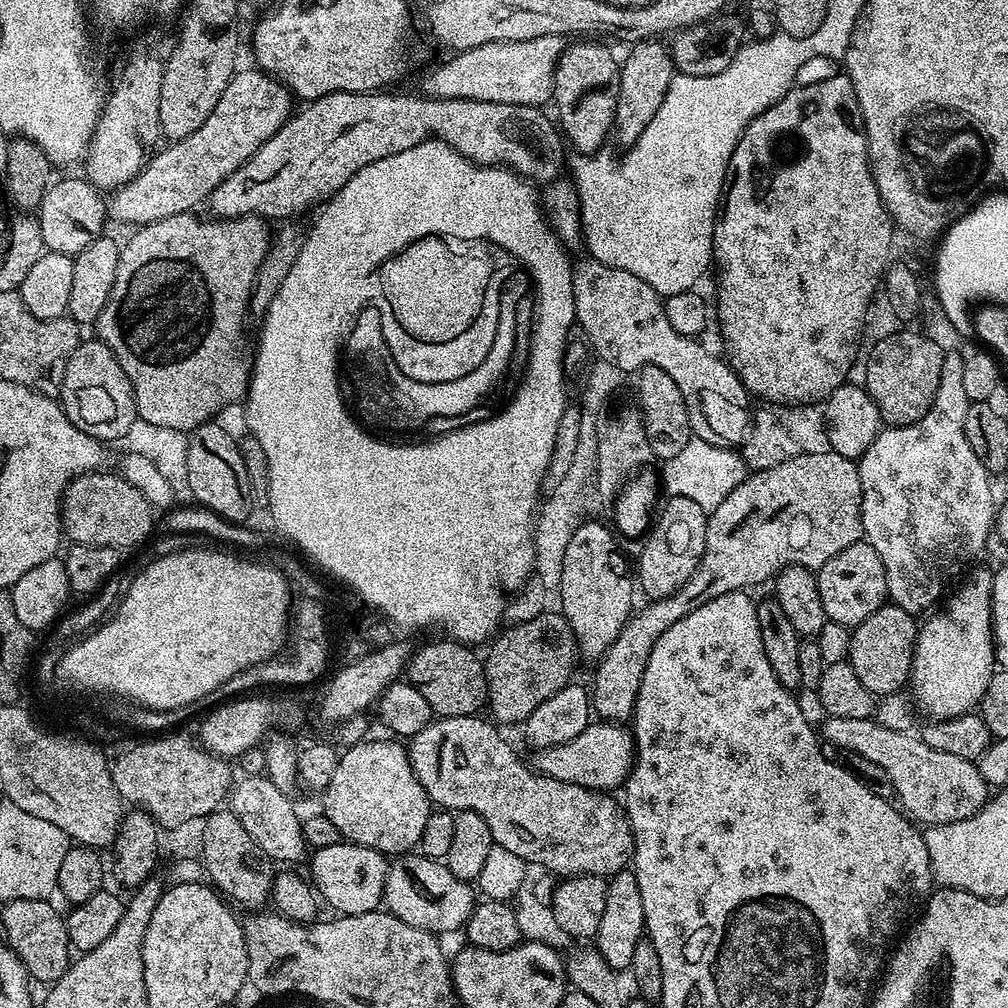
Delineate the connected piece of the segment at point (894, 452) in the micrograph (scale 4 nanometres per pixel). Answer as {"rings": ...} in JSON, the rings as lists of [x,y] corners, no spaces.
{"rings":[[[945,351],[938,394],[924,417],[903,429],[904,444],[892,444],[893,429],[881,427],[874,442],[870,442],[858,461],[862,482],[860,517],[864,527],[863,539],[874,546],[878,558],[882,558],[888,600],[913,614],[927,613],[927,608],[940,595],[945,595],[944,587],[980,551],[985,551],[996,522],[998,504],[992,501],[993,477],[966,440],[965,421],[970,401],[966,398],[966,382],[962,378],[963,361],[961,353]]]}

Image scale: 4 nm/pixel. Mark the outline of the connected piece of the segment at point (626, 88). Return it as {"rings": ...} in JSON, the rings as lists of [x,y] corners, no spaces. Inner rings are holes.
{"rings":[[[659,39],[646,40],[627,49],[628,57],[620,64],[620,85],[616,99],[615,139],[620,139],[624,146],[630,146],[642,138],[642,130],[650,126],[654,114],[662,106],[662,98],[666,98],[666,90],[670,90],[670,82],[674,75],[672,53],[667,47],[660,45]]]}

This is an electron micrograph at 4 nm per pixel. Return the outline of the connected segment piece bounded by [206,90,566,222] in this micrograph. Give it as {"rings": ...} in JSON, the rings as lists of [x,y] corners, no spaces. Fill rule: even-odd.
{"rings":[[[384,90],[335,92],[301,107],[304,108],[301,112],[299,109],[289,116],[286,123],[246,163],[238,166],[238,170],[234,170],[230,178],[226,178],[211,192],[206,201],[206,208],[212,211],[209,213],[222,220],[259,216],[269,221],[276,220],[275,222],[291,221],[299,212],[312,207],[315,209],[321,202],[327,201],[338,189],[346,186],[346,182],[351,176],[358,174],[358,170],[382,158],[402,154],[402,150],[410,150],[423,140],[433,138],[444,140],[467,160],[485,166],[511,168],[513,172],[519,172],[537,185],[548,184],[559,178],[563,168],[565,171],[566,141],[553,117],[548,117],[543,107],[477,100],[433,100],[423,94],[387,96],[388,94]]]}

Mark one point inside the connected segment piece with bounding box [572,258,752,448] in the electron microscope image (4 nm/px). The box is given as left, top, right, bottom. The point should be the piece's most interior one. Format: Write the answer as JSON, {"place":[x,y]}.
{"place":[625,319]}

